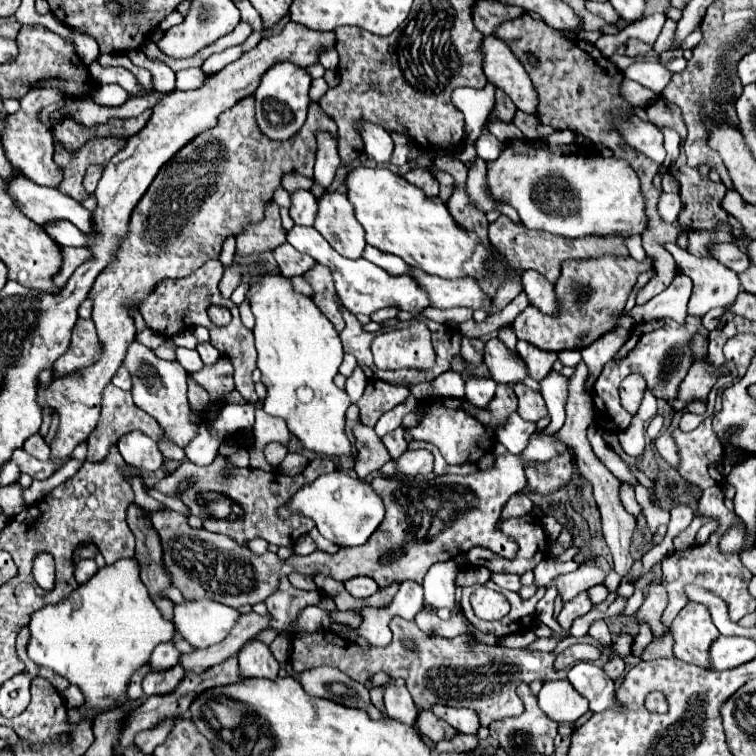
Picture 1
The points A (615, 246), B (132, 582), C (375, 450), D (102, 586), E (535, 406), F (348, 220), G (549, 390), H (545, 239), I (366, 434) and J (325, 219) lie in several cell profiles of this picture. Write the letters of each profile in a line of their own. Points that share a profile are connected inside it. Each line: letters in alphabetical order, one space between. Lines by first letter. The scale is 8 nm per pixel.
A H
B D
C I
E
F J
G

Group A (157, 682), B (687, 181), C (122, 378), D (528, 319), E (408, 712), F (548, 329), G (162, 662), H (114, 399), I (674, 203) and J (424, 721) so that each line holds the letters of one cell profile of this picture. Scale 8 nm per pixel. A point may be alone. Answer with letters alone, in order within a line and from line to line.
A
B
C
D F
E
G
H
I
J

